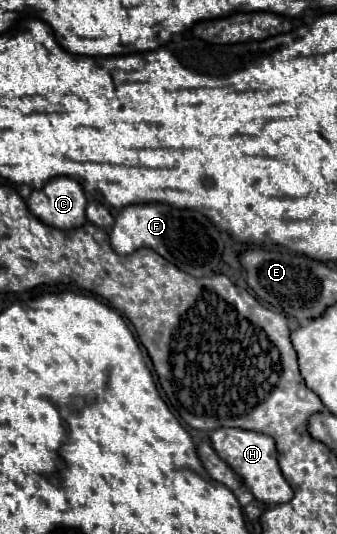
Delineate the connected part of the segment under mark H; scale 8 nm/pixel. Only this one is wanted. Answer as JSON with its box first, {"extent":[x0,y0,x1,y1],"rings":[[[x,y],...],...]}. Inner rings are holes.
{"extent":[212,428,294,504],"rings":[[[218,428],[212,434],[212,446],[218,452],[218,456],[224,462],[228,462],[228,466],[242,478],[244,488],[250,490],[256,500],[264,504],[280,504],[292,500],[294,492],[278,468],[276,446],[270,436],[242,430],[242,428]]]}

